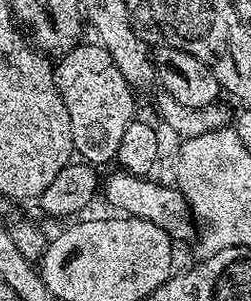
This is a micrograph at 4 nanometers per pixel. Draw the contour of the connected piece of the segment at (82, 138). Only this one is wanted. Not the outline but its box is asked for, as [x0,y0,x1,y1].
[55,42,134,166]

